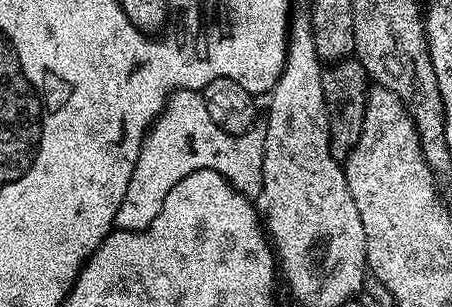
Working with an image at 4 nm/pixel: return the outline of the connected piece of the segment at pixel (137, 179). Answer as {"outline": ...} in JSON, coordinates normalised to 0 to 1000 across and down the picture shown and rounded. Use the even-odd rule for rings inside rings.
{"outline":[[[398,287],[392,300],[378,300],[367,326],[367,349],[358,355],[358,375],[341,394],[334,420],[323,436],[323,459],[314,469],[310,489],[310,515],[301,528],[301,554],[292,554],[292,593],[283,593],[283,632],[279,651],[265,658],[265,684],[257,684],[257,710],[252,713],[252,743],[272,756],[314,756],[345,710],[345,697],[354,697],[354,684],[363,671],[363,645],[372,645],[372,619],[381,619],[381,606],[389,606],[389,593],[398,593],[416,567],[425,567],[434,554],[473,554],[478,567],[493,573],[524,625],[538,625],[542,638],[555,645],[569,642],[580,619],[580,544],[584,541],[584,489],[588,485],[588,423],[586,414],[564,410],[533,430],[529,443],[515,443],[511,430],[496,427],[487,410],[478,410],[478,397],[469,397],[469,371],[460,371],[460,345],[456,342],[456,316],[445,296],[427,287]]]}

